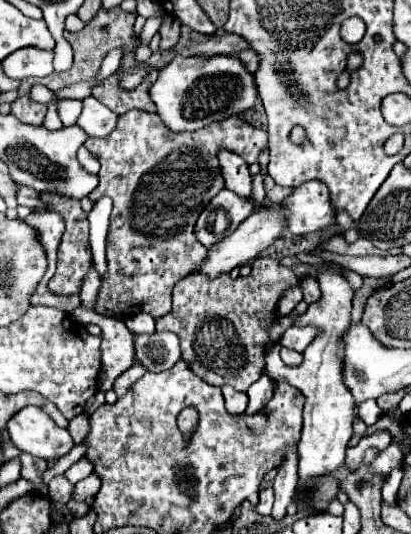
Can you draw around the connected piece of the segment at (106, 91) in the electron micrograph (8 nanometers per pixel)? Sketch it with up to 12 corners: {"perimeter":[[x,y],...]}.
{"perimeter":[[151,69],[135,89],[119,85],[113,73],[91,95],[117,115],[129,109],[157,111],[149,89],[157,79]]}

